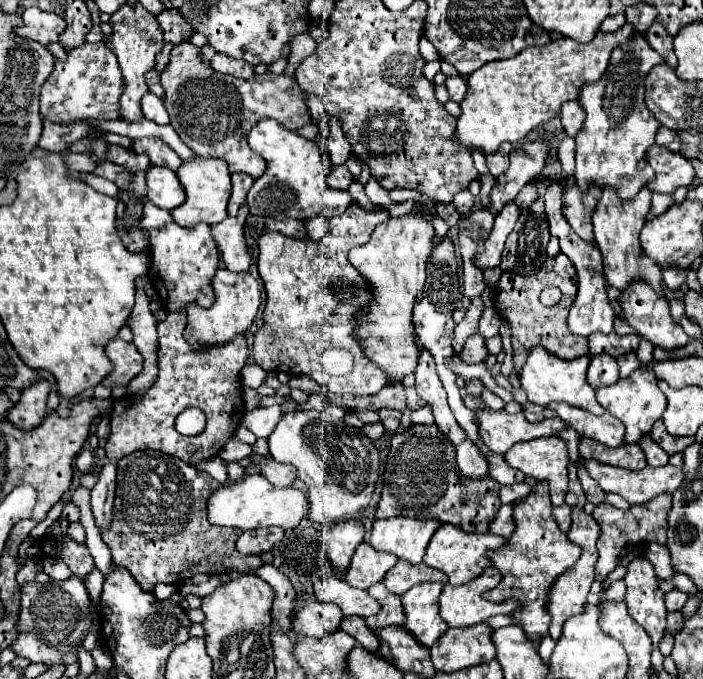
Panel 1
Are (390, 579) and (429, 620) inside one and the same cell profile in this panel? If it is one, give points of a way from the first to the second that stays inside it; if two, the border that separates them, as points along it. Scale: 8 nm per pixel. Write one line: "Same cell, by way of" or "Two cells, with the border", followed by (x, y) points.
Two cells, with the border (401, 596), (404, 595), (404, 593), (406, 593), (408, 589), (411, 589), (413, 586), (416, 586), (420, 583), (438, 582), (443, 585)

